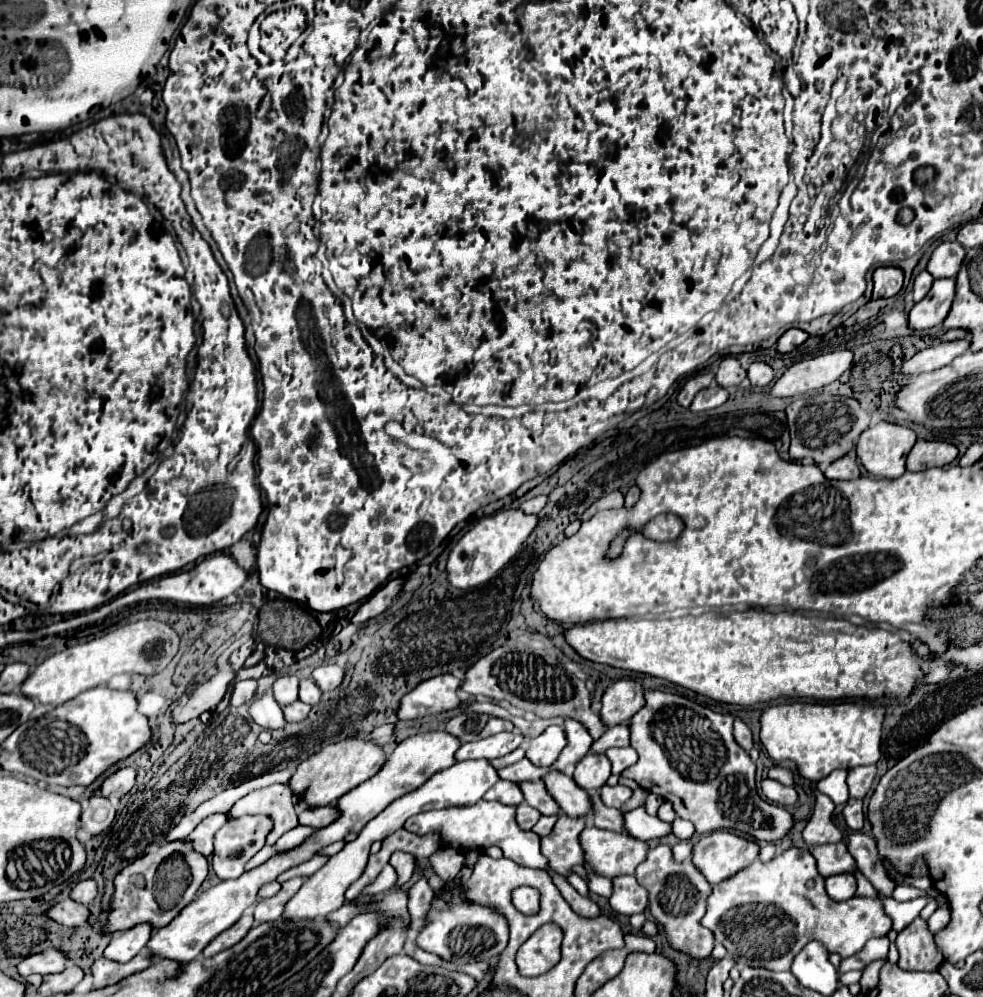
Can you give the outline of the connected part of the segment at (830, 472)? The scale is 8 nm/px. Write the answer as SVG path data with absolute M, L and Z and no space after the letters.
M846 453L846 457L840 457L838 461L828 465L824 475L828 479L856 479L856 477L860 477L860 467L858 467L856 455Z

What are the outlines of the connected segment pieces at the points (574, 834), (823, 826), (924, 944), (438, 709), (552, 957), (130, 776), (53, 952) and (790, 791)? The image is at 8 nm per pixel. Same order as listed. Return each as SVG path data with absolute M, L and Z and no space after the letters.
M560 815L550 835L542 837L542 855L548 859L548 865L560 875L568 875L574 865L584 861L584 851L580 847L578 835L586 827L586 817L572 819Z
M810 781L810 791L816 799L812 819L808 821L804 829L804 841L806 845L822 845L822 843L846 843L846 837L838 831L838 827L832 823L834 803L816 789L816 783Z
M916 917L898 933L896 947L900 953L898 967L904 971L936 971L944 961L942 951L922 917Z
M438 675L422 681L422 685L414 687L410 693L406 693L406 697L402 697L398 719L416 719L456 709L460 705L456 695L460 683L462 681L452 675Z
M552 923L544 925L518 949L518 971L526 977L548 973L548 969L560 961L560 943L562 931Z
M122 767L108 775L102 783L102 797L106 799L122 799L134 785L136 771L132 767Z
M46 949L44 953L22 959L20 965L18 965L18 973L22 977L34 975L34 973L44 977L44 975L50 975L50 973L62 973L68 965L70 965L70 961L58 949Z
M764 779L761 781L761 791L768 800L778 805L793 805L798 799L795 787L784 787L772 779Z

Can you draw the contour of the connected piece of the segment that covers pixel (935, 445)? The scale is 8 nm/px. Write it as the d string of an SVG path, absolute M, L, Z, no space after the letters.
M916 441L912 451L908 453L908 469L910 471L924 471L930 467L944 467L950 465L958 455L958 449L950 443L942 441Z

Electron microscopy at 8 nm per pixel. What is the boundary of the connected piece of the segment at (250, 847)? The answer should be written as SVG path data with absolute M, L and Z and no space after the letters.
M238 817L228 819L226 825L214 837L212 867L216 875L226 879L238 879L244 873L244 865L266 845L266 837L272 829L270 817Z

